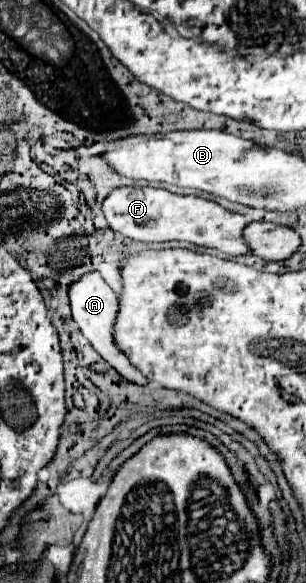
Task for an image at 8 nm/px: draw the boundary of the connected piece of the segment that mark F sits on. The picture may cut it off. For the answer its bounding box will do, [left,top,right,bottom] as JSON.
[103,188,249,256]

